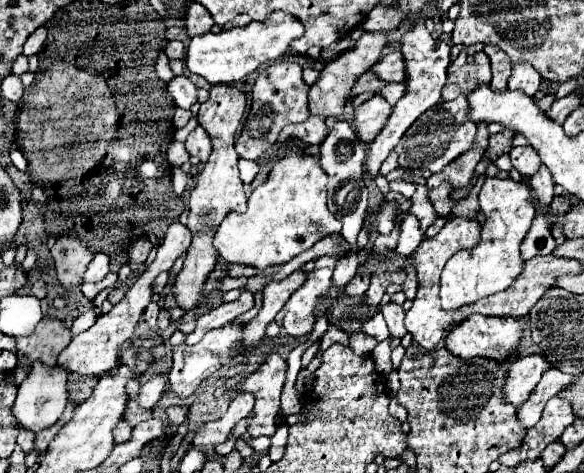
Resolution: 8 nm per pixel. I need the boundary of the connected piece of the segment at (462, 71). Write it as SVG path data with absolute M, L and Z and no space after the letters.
M478 51L472 63L466 59L466 53L460 53L448 67L448 81L442 89L442 99L452 101L458 95L466 95L468 89L472 89L472 85L490 79L492 79L490 59L484 51Z

